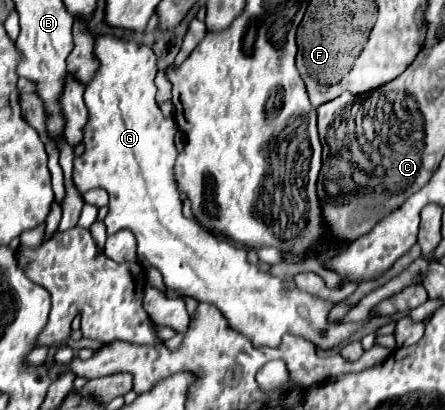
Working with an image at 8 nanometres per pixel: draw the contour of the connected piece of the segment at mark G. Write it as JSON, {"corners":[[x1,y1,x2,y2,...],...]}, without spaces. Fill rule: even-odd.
{"corners":[[109,34,95,36,93,54,99,60,95,76,85,84,85,106,89,110,89,124,85,124,85,154,73,162,73,182,79,192,91,188,103,188,109,194,109,212,103,218,107,226,107,236,117,230,131,230,137,238,137,262,141,266,153,266,161,272,167,288,179,290,185,296,195,298,197,302,213,304,227,318,229,326,243,336,247,336,253,346,279,346,285,334,301,336,315,344,321,350,333,350,341,344,347,344,349,338,363,328,363,322,339,322,329,320,329,312,335,306,315,294,303,292,299,288,285,288,285,284,271,276,259,272,257,266,247,262,247,250,237,248,229,242,219,240,201,224,187,220,181,212,181,200,177,184,173,184,173,160,177,150,173,138,177,134,177,124,167,122,163,112,155,102,155,54,149,46,133,40,117,40]]}

